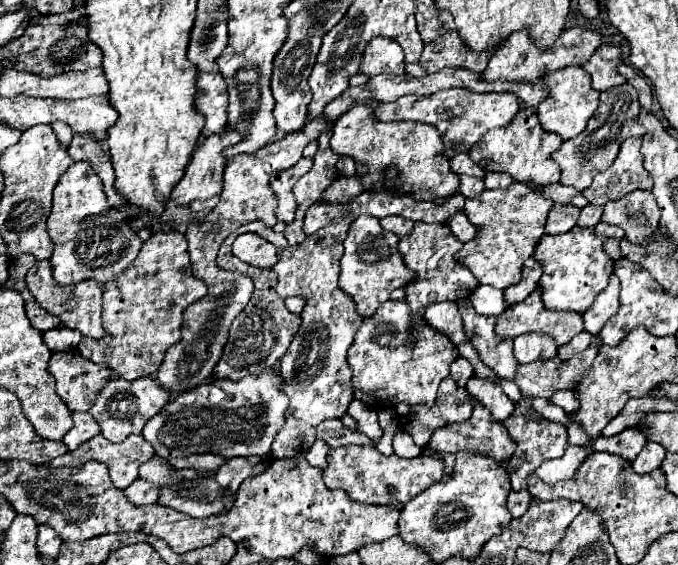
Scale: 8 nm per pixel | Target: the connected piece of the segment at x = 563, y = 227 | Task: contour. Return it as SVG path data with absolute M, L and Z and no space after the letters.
M555 204L549 212L545 234L561 234L571 230L577 222L577 216L579 216L579 208L567 204Z

